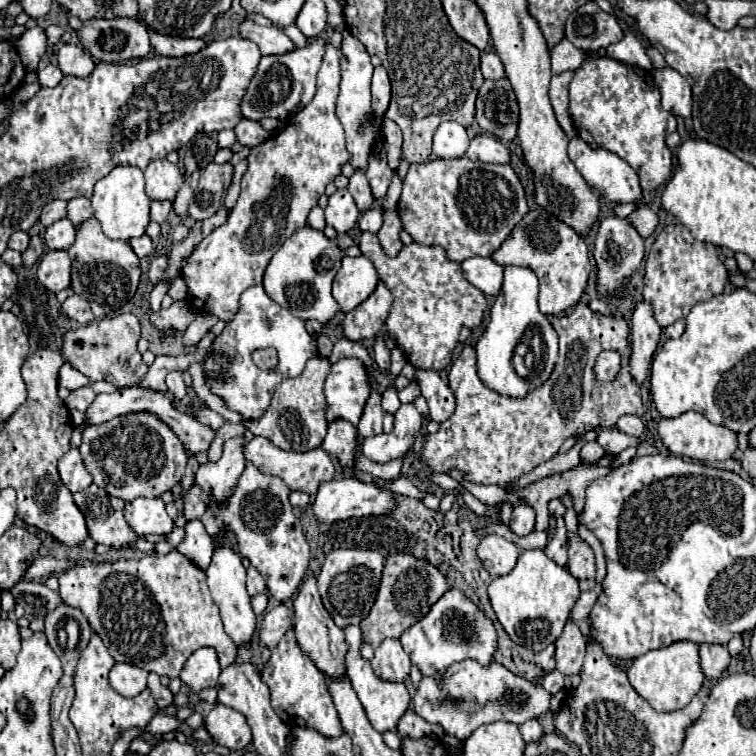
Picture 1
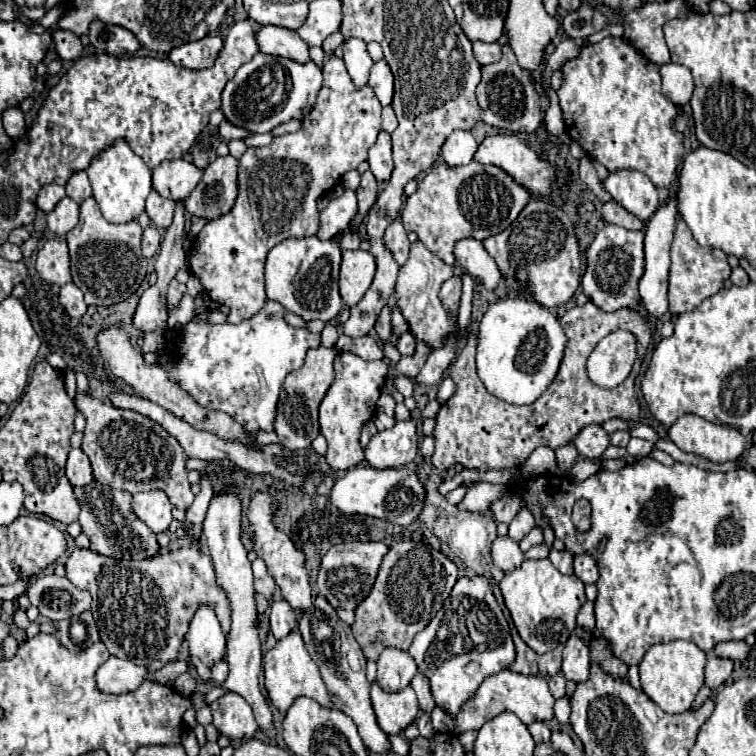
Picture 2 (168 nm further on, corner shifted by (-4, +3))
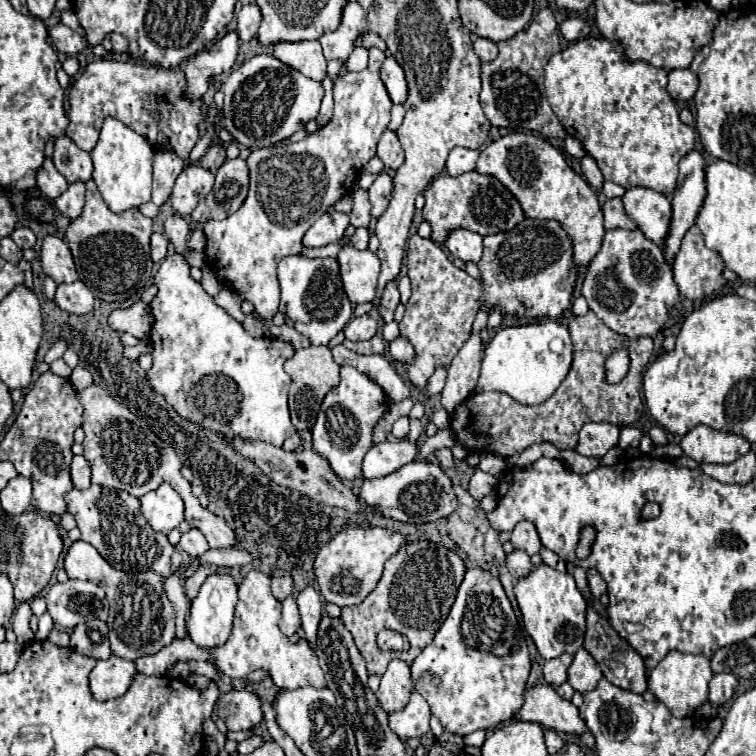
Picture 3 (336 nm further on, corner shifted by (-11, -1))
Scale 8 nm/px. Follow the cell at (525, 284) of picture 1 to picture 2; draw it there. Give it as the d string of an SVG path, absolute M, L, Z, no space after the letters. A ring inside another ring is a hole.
M515 292L489 306L479 324L477 338L479 378L493 396L517 406L533 404L549 388L557 376L563 360L563 348L567 344L567 336L559 326L557 316L541 304L521 298ZM527 340L531 340L529 348L525 348Z

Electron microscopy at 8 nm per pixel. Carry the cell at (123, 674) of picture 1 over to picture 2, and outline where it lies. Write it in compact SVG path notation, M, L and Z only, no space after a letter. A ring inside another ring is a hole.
M109 656L101 668L95 672L95 684L97 690L105 694L125 694L133 692L141 686L141 682L147 678L147 668L137 666L129 660L121 660L117 656Z

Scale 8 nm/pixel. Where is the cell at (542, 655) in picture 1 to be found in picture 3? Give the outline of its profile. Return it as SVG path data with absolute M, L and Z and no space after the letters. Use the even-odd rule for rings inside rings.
M562 654L560 658L552 658L544 664L544 680L552 686L560 686L562 682L566 682L566 670L572 662L572 654Z

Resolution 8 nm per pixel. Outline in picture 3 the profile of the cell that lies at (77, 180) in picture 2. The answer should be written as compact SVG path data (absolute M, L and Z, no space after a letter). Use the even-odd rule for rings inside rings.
M66 136L56 140L56 148L52 154L56 170L70 182L88 182L92 180L92 160L90 154L80 152L72 140Z

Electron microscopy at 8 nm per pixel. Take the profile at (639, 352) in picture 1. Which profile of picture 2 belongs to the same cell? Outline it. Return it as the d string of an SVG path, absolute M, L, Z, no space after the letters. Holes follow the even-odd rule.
M677 198L667 200L665 204L659 206L659 210L653 214L653 218L647 224L645 230L645 274L639 282L639 294L641 300L647 308L647 312L651 316L661 316L667 312L667 272L669 272L669 250L671 250L671 242L675 236L675 226L677 226Z

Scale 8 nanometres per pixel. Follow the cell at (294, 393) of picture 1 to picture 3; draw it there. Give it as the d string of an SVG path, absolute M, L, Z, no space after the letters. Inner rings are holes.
M328 346L302 348L284 364L284 370L292 378L292 386L290 386L290 416L292 416L292 424L294 424L296 432L310 430L316 424L316 412L320 410L320 404L322 404L324 396L340 382L338 368L340 366L334 362L332 352L330 352Z

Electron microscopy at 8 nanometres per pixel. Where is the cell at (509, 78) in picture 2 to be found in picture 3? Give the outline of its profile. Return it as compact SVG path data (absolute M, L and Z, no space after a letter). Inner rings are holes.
M542 8L532 18L526 30L518 32L512 40L500 42L498 48L500 48L498 58L488 64L482 64L480 102L490 124L504 128L532 130L542 136L566 138L566 132L558 122L556 114L552 112L544 90L544 66L554 54L562 50L554 12L550 8Z

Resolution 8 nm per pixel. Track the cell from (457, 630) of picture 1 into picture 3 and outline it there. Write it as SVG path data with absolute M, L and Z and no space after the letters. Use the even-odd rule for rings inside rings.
M472 568L466 572L448 618L436 632L432 644L426 646L420 656L416 656L410 670L414 688L426 698L432 714L438 716L446 732L466 736L480 728L490 730L514 716L524 702L522 692L530 674L530 656L518 628L518 618L496 576L482 568Z

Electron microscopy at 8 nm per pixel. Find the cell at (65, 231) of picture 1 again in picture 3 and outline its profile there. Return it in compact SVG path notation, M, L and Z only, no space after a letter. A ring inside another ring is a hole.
M70 184L68 190L54 200L58 214L62 214L70 220L76 220L84 208L84 194L86 194L84 184Z

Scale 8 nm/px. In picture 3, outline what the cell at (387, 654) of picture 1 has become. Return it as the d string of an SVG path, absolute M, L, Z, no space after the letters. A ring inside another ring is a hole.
M392 660L388 664L388 670L382 676L376 696L380 700L380 706L386 712L394 712L408 704L412 690L414 690L414 684L410 678L410 666L402 660Z

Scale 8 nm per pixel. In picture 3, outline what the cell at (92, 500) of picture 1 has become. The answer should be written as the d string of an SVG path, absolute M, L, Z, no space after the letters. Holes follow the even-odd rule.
M92 484L88 490L70 490L66 496L68 512L76 518L82 540L92 544L108 564L124 572L156 570L164 578L170 572L170 556L174 546L160 532L154 532L140 512L140 500L128 492Z

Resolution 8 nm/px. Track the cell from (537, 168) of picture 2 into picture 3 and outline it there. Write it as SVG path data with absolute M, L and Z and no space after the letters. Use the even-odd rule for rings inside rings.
M514 132L488 144L478 158L476 170L498 178L522 204L522 210L530 218L552 218L564 224L564 230L574 242L576 266L586 266L600 250L604 238L602 210L596 192L576 174L562 154L546 140L532 132Z

